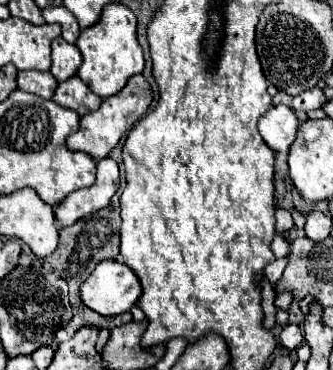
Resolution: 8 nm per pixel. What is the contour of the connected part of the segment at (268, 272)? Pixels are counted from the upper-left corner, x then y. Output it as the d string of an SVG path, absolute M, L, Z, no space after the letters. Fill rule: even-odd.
M282 258L282 260L274 260L274 262L270 262L270 264L266 266L264 276L266 276L266 280L272 284L272 288L274 288L274 284L278 284L278 280L282 278L284 268L286 268L286 258Z

